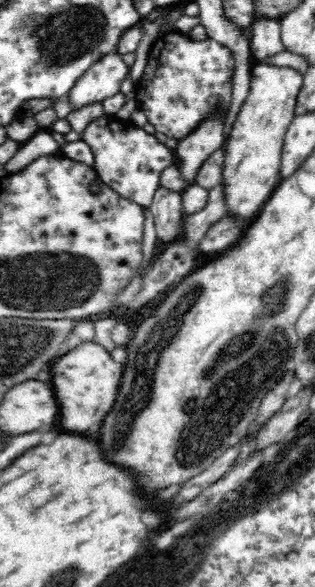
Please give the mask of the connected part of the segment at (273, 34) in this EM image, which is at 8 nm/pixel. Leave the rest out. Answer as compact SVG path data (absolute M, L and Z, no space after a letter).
M257 16L250 27L252 60L257 63L287 51L280 40L280 24L274 19Z

